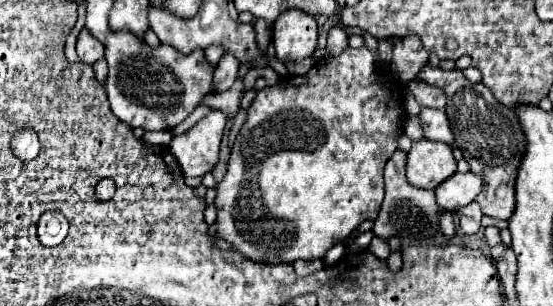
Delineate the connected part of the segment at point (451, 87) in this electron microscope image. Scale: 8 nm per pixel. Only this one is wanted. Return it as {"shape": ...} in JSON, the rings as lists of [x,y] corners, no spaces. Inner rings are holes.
{"shape":[[[427,63],[417,79],[441,87],[447,95],[445,111],[455,133],[455,145],[463,149],[463,157],[469,161],[471,171],[485,179],[477,197],[481,213],[497,219],[511,219],[511,213],[515,211],[515,173],[519,171],[519,161],[523,161],[523,149],[527,149],[523,127],[519,125],[515,111],[501,105],[483,83],[471,83],[459,69],[443,71],[441,67]]]}

